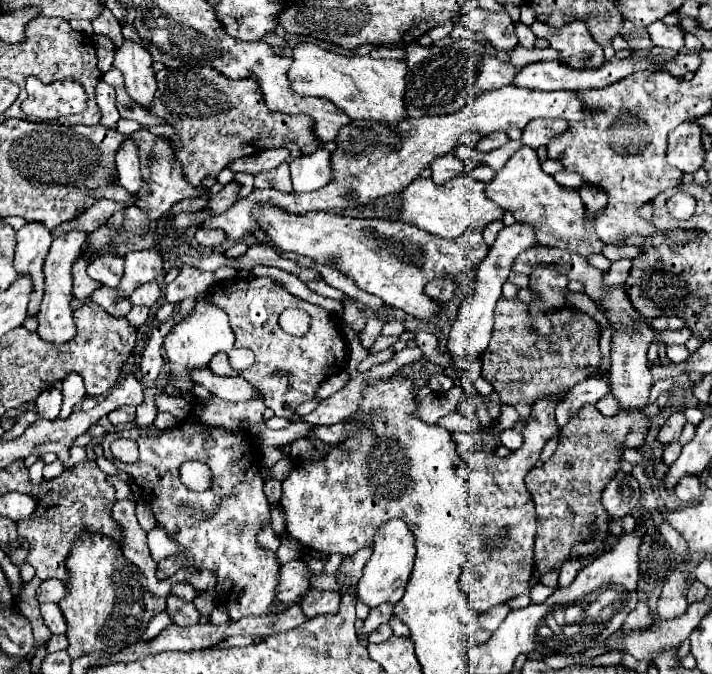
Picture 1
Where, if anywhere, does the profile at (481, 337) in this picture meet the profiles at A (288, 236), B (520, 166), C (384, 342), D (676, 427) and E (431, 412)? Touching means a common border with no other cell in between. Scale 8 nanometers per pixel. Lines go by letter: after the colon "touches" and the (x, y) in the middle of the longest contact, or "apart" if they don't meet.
A: touches (484, 258)
B: touches (532, 227)
C: apart
D: apart
E: apart

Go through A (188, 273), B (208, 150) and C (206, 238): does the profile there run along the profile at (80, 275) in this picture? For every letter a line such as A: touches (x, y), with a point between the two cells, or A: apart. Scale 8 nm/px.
A: apart
B: apart
C: apart

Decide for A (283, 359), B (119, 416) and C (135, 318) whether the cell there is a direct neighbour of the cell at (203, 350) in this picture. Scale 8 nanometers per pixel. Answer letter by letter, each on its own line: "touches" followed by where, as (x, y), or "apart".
A: touches (227, 316)
B: apart
C: apart

